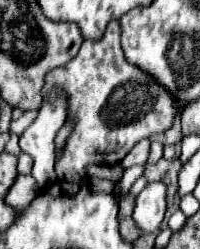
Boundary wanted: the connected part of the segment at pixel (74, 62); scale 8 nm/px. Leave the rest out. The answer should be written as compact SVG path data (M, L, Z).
M117 21L109 23L105 35L99 41L83 41L75 59L71 59L67 65L53 69L45 75L45 85L41 89L41 97L47 99L47 95L53 89L59 89L67 95L67 109L69 109L67 117L75 119L75 127L73 127L71 135L67 137L65 147L61 149L59 159L55 163L57 179L67 179L67 181L87 179L87 165L93 165L93 163L99 165L103 161L107 165L119 163L131 151L131 147L135 143L169 129L177 115L173 97L147 73L143 73L135 65L127 63L123 49L121 49L121 27Z

